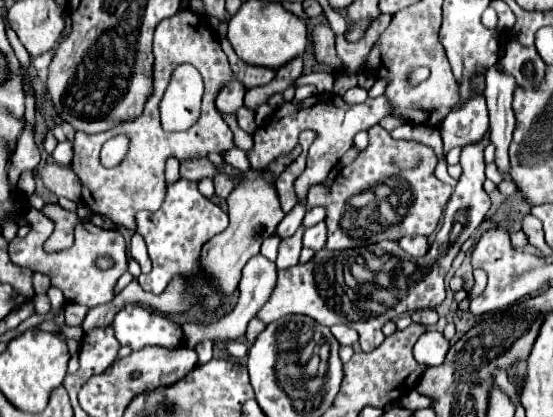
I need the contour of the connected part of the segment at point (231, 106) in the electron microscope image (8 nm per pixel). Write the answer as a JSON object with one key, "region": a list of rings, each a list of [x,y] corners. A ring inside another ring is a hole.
{"region":[[[232,80],[216,98],[216,108],[220,110],[220,114],[236,114],[242,108],[242,100],[244,100],[244,86],[240,86],[240,82]]]}

